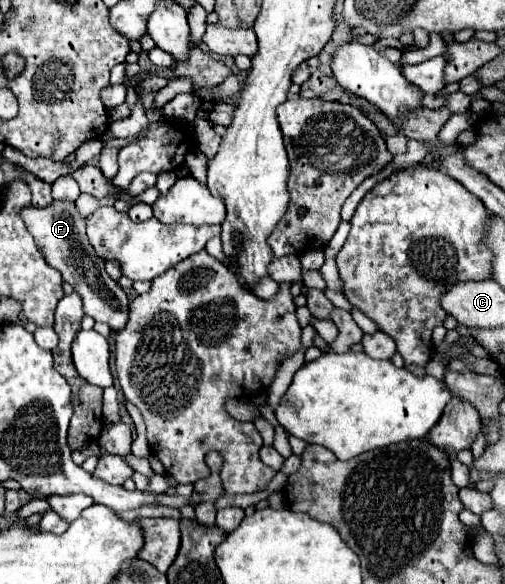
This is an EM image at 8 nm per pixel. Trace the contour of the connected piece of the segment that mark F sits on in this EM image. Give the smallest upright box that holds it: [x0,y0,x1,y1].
[21,202,129,330]

